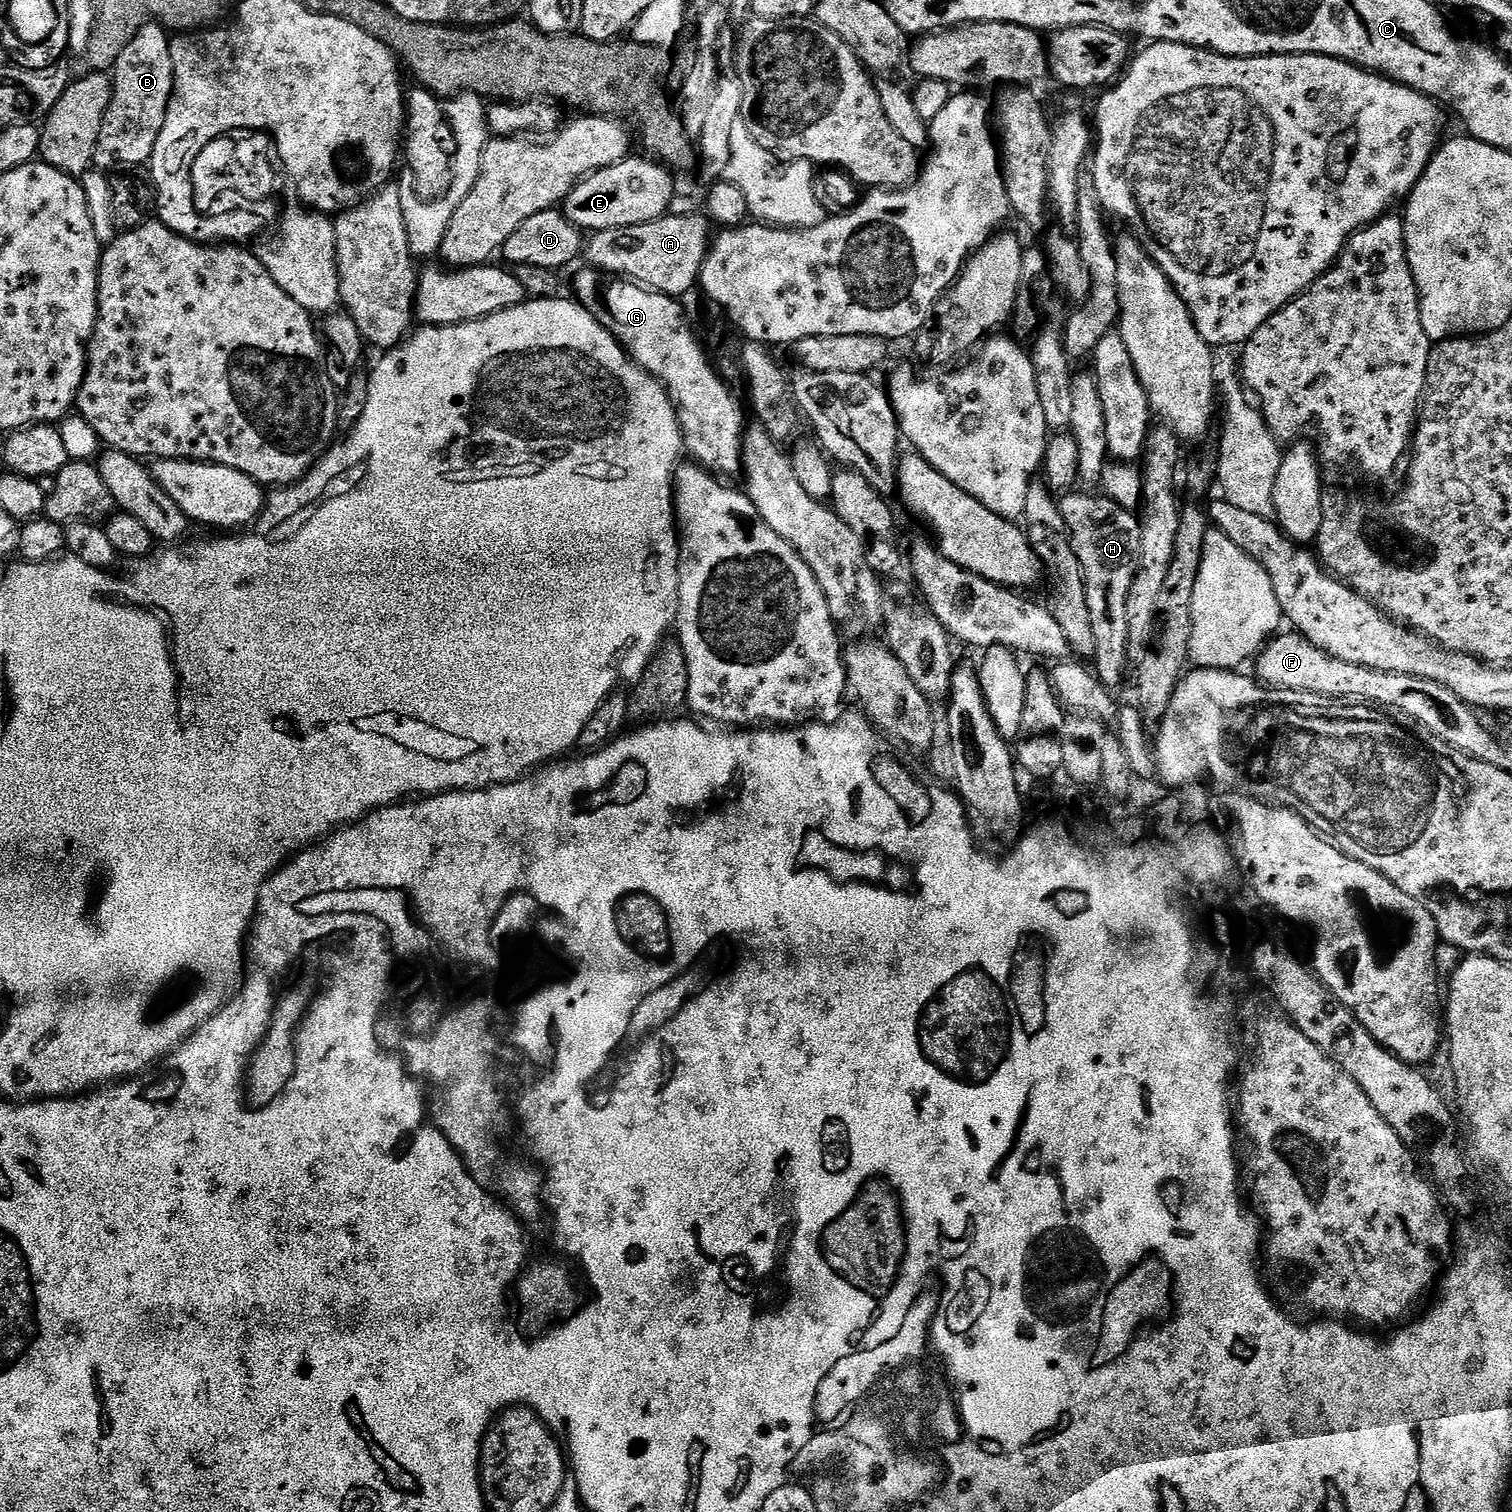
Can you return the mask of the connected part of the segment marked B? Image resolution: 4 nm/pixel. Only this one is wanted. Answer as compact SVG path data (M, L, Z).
M159 22L142 26L138 34L118 54L115 68L111 69L112 97L110 106L106 110L106 118L102 122L102 134L98 134L95 163L101 169L109 170L115 164L132 164L144 166L152 159L152 151L158 142L158 134L162 134L162 126L166 122L166 110L172 97L172 83L174 82L174 62L170 58L169 29Z

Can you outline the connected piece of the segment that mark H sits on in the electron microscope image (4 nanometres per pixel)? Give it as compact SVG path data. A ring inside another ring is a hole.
M1072 490L1067 494L1061 495L1058 503L1062 518L1068 527L1068 536L1072 540L1073 552L1077 555L1084 574L1086 606L1089 607L1090 621L1093 623L1092 631L1094 632L1095 645L1097 647L1094 659L1094 665L1096 665L1094 672L1101 687L1108 691L1116 692L1122 684L1124 671L1130 667L1128 659L1127 602L1129 601L1131 586L1134 584L1136 571L1140 564L1142 530L1135 511L1124 508L1105 494L1091 496L1088 493L1091 491L1076 491Z

